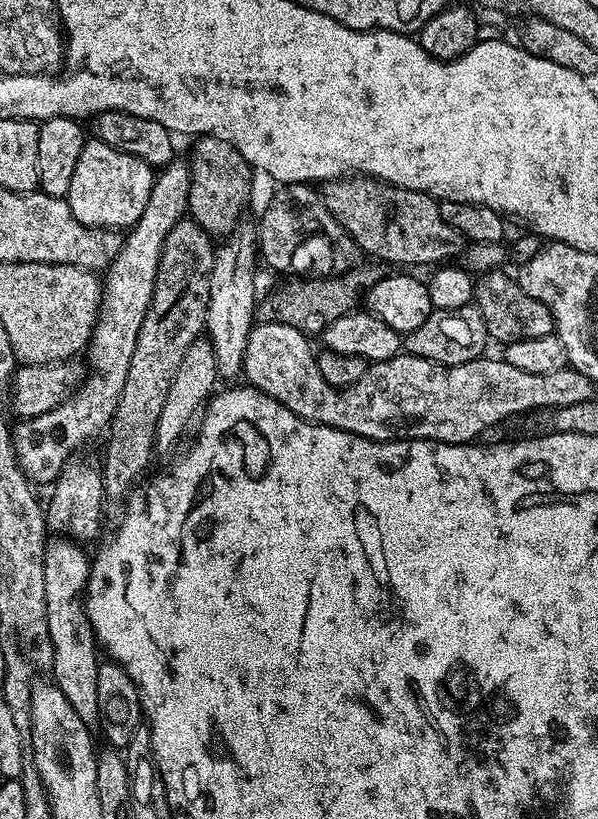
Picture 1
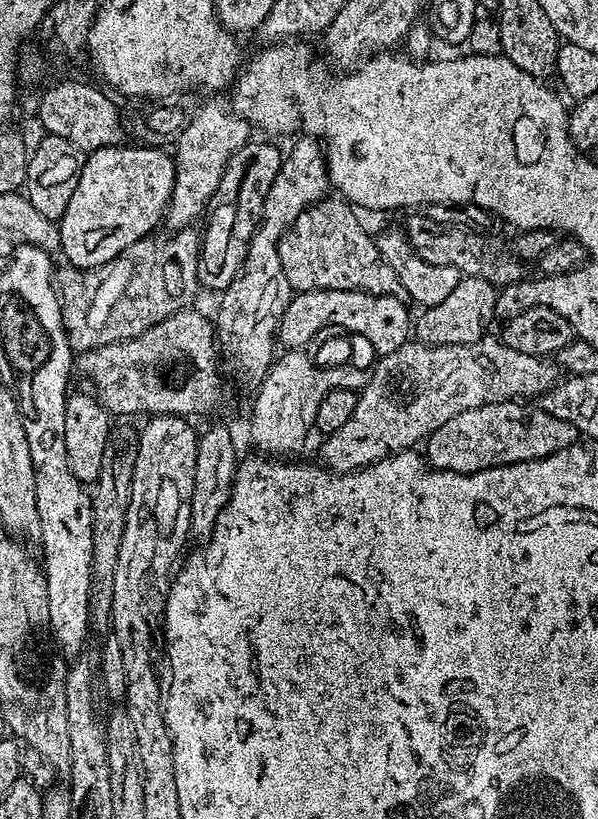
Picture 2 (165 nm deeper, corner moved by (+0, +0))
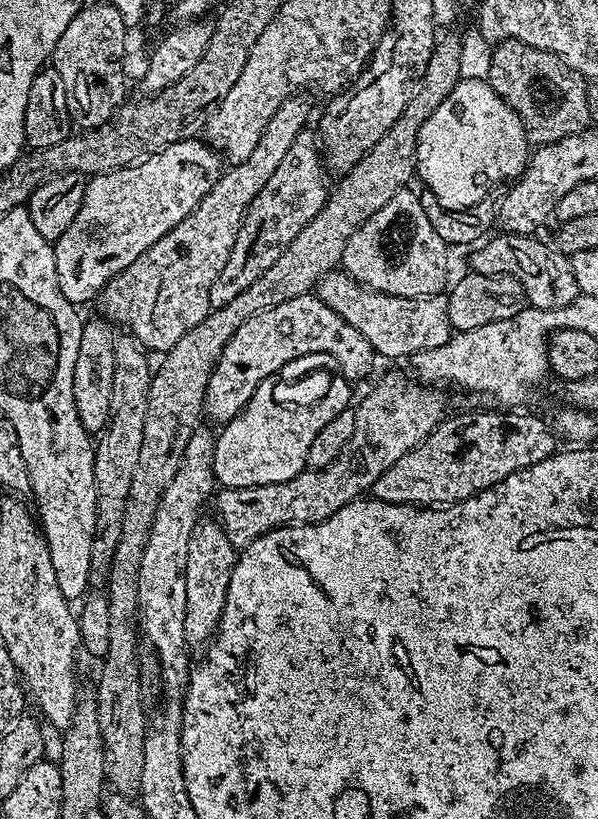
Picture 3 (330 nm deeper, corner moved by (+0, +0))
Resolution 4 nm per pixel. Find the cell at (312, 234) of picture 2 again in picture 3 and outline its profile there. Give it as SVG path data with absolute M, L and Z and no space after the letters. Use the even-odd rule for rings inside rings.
M343 270L327 272L316 283L314 292L322 302L326 302L326 306L330 306L330 310L334 310L334 314L346 318L346 322L350 322L350 326L354 326L354 330L358 330L358 334L362 334L366 338L366 342L370 342L372 351L376 353L377 357L383 359L384 356L388 360L400 360L403 356L405 358L417 356L420 352L434 350L438 346L442 346L454 334L450 314L448 313L448 298L444 294L419 296L418 298L382 294L359 284L353 276L349 276Z

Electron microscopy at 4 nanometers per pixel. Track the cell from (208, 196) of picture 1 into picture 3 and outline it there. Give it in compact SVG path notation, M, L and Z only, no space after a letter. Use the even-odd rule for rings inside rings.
M305 130L294 138L294 146L286 150L286 158L278 162L278 170L270 174L270 182L258 190L254 202L244 215L242 226L238 230L238 238L230 250L230 258L226 258L226 266L222 266L222 274L214 278L214 286L210 286L210 305L212 308L226 306L226 302L238 298L250 282L258 279L258 274L266 274L270 266L274 266L277 251L285 244L294 242L302 228L322 210L324 201L330 191L324 185L326 168L322 163L322 152L318 140L311 131Z

